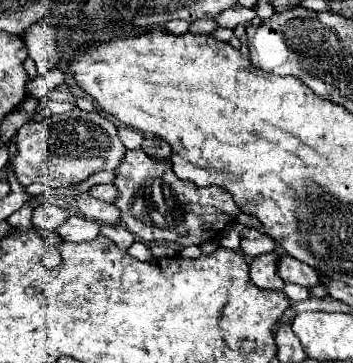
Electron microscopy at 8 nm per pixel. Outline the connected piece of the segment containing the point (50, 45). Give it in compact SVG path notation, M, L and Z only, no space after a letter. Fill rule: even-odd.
M45 17L37 23L33 23L25 35L29 57L37 63L39 75L45 75L49 69L53 69L59 59L59 47L55 41L53 25L57 25L57 19Z

